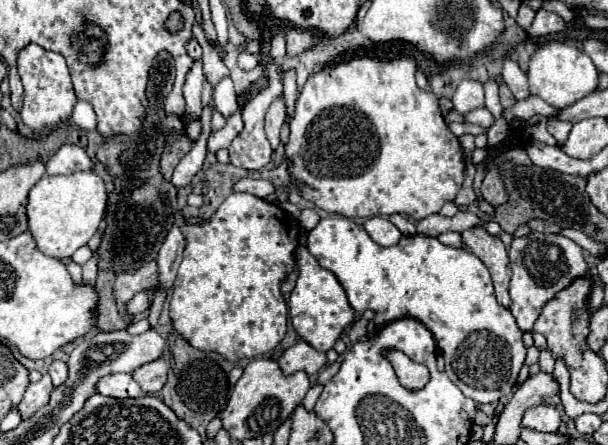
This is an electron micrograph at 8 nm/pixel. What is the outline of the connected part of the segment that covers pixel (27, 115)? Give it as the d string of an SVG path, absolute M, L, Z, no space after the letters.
M28 44L18 53L17 69L26 92L24 106L20 110L20 116L26 126L30 126L32 130L44 130L70 118L72 108L76 104L76 94L70 82L66 60L60 54L44 50L38 44Z

